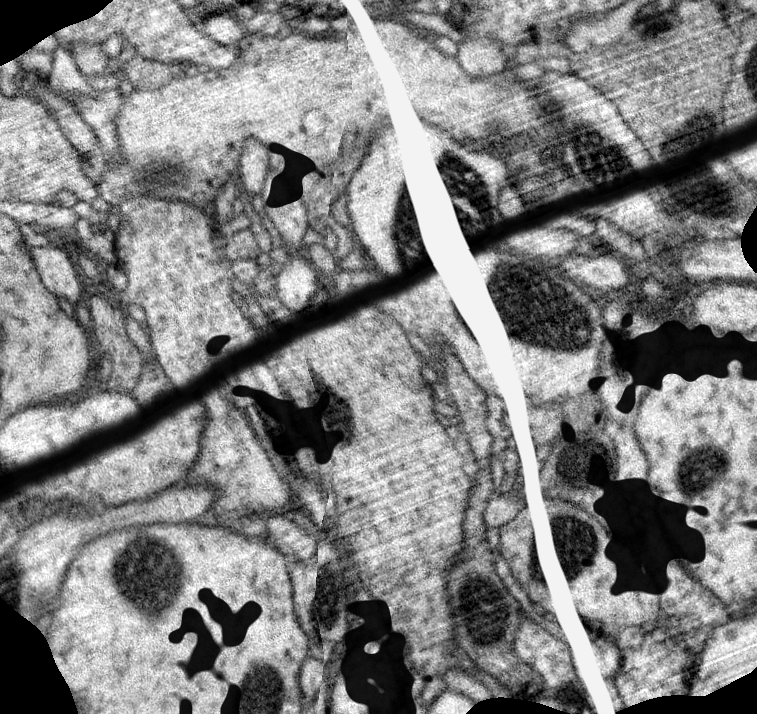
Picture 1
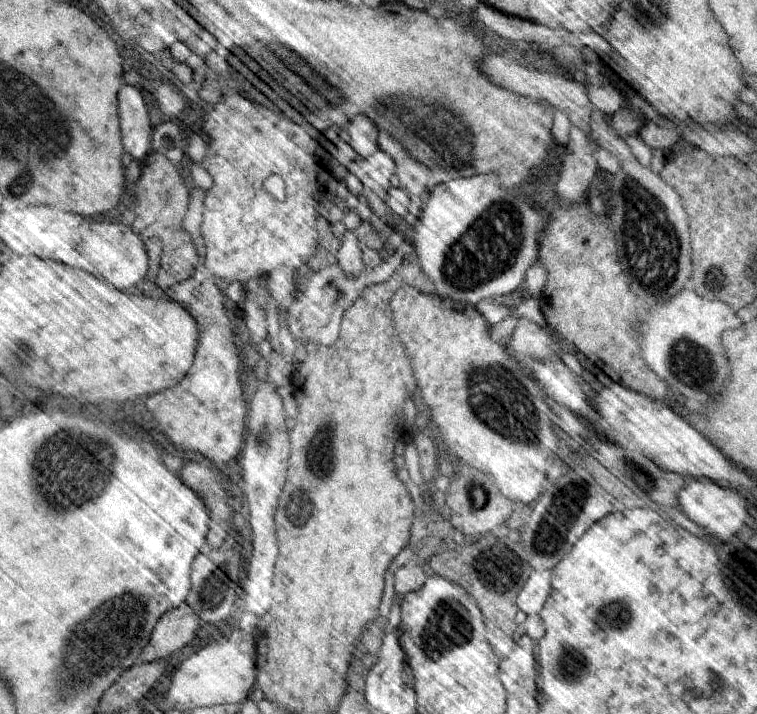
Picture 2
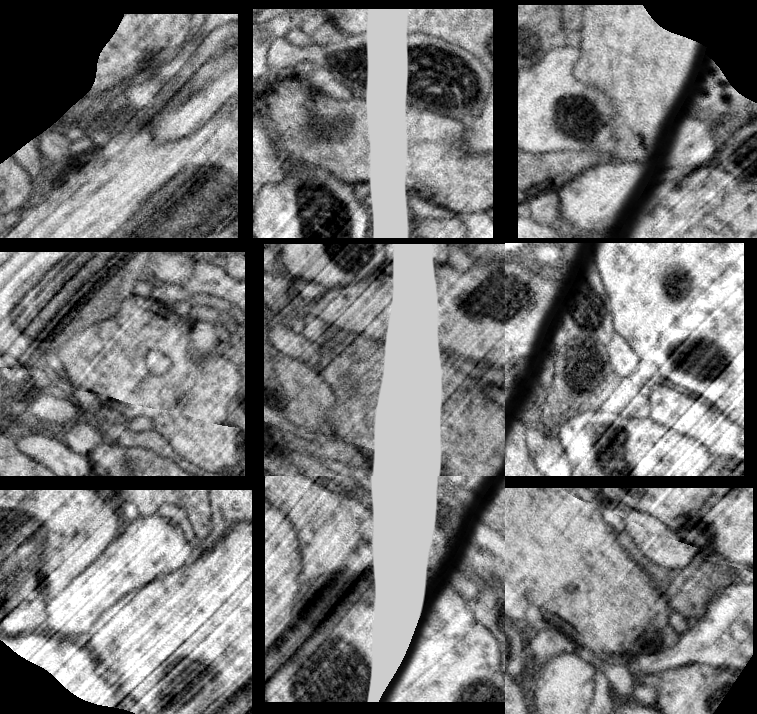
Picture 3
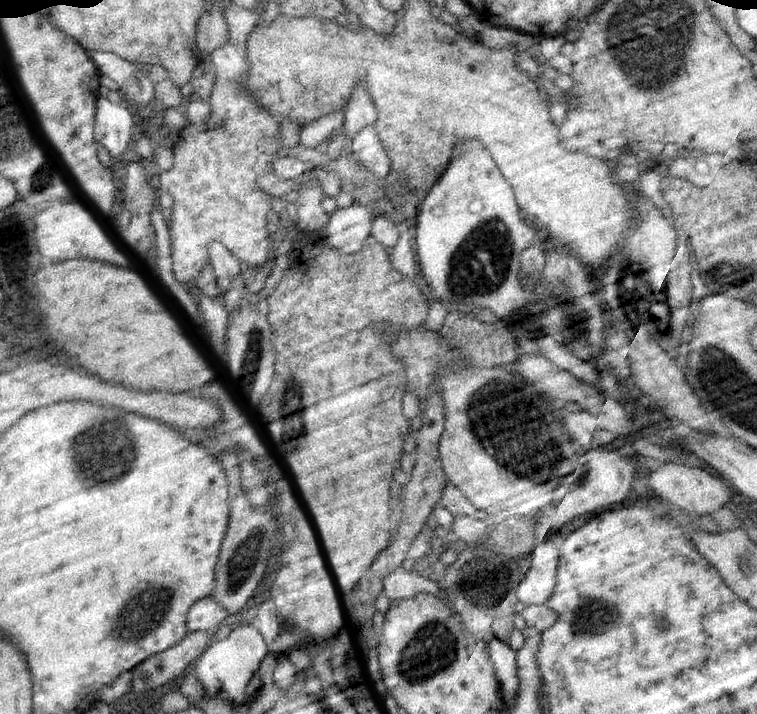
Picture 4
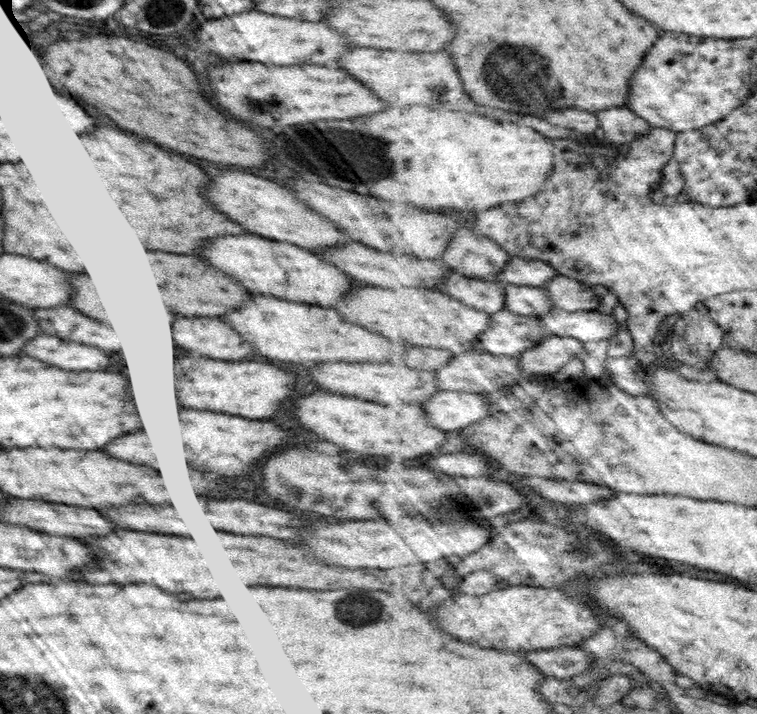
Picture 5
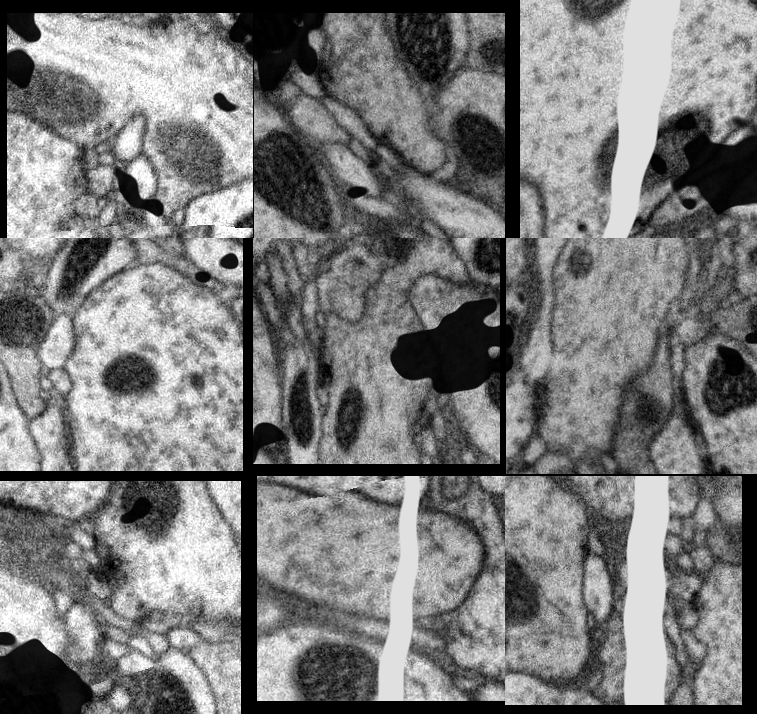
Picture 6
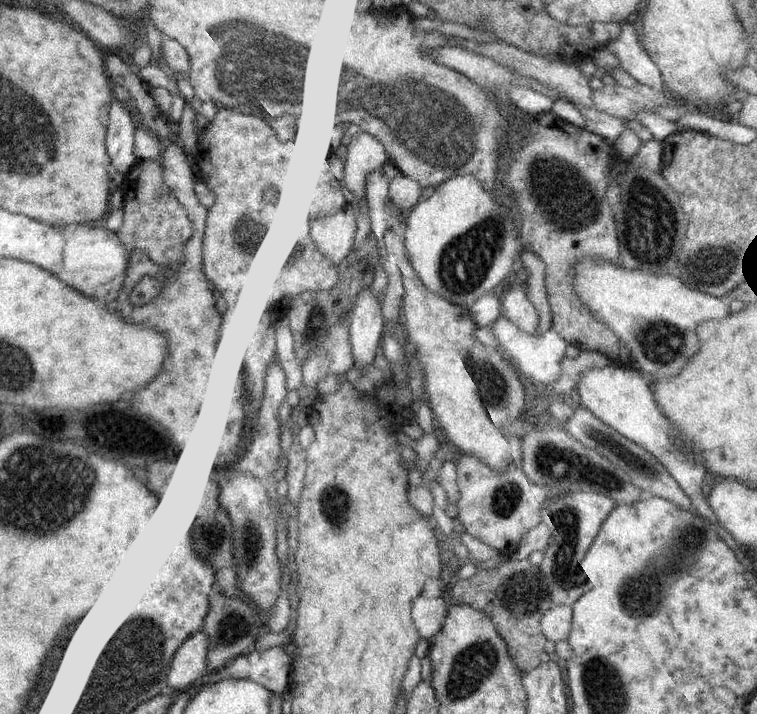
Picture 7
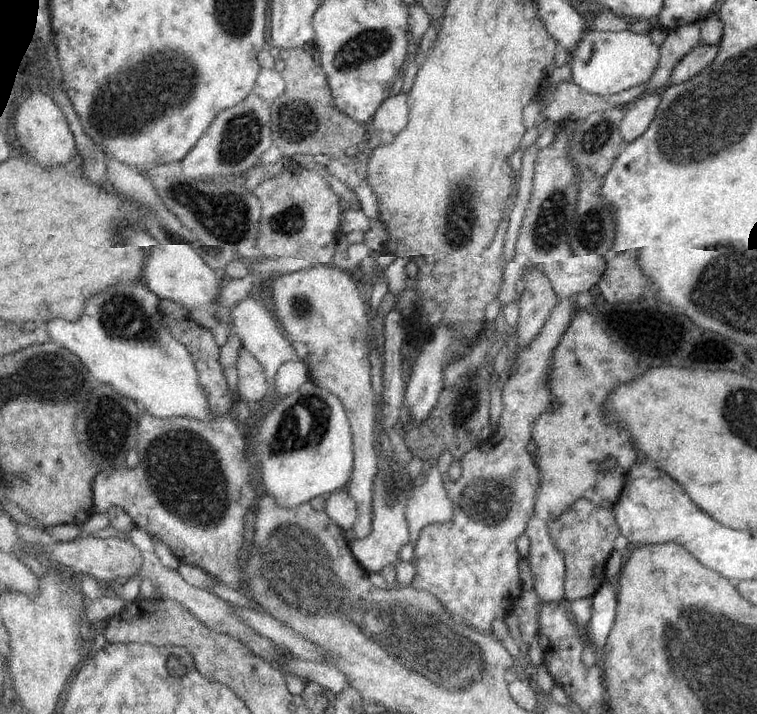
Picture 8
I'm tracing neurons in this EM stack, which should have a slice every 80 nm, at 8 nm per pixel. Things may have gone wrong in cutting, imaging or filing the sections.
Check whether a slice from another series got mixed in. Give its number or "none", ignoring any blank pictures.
5

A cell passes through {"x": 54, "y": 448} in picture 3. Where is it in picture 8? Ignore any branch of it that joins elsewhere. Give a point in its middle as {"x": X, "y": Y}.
{"x": 603, "y": 614}

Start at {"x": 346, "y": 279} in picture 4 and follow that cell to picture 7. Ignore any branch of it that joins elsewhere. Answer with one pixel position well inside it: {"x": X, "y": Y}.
{"x": 364, "y": 552}

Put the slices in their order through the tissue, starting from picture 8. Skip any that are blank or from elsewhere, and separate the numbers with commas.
8, 7, 3, 2, 6, 1, 4

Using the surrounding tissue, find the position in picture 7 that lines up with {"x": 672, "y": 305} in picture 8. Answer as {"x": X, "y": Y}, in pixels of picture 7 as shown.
{"x": 105, "y": 465}

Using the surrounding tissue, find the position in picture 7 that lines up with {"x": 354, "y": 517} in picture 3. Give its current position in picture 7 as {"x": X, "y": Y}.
{"x": 241, "y": 428}

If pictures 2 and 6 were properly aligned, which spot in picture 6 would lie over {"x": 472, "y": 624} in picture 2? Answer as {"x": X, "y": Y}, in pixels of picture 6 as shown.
{"x": 753, "y": 381}

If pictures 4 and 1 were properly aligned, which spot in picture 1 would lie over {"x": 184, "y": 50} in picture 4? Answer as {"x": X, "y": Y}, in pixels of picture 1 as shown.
{"x": 75, "y": 167}

